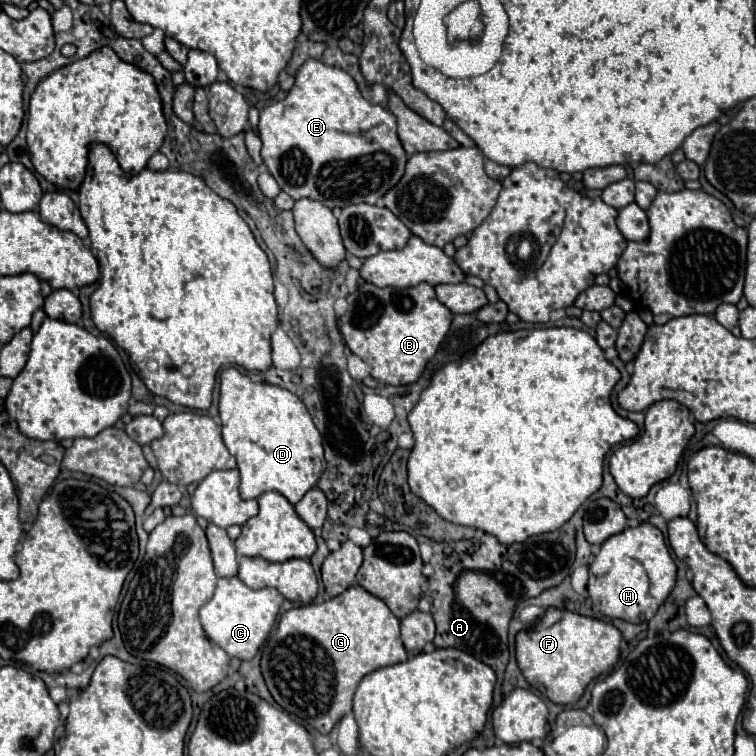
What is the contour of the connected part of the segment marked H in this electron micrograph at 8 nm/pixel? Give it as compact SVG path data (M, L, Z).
M643 522L635 528L627 528L611 538L607 538L601 544L599 554L595 556L595 560L589 564L589 596L593 600L593 608L599 610L601 614L609 616L609 618L621 618L625 622L647 622L655 616L655 612L659 610L659 606L665 602L665 598L669 596L669 592L673 590L677 582L677 566L669 554L669 548L665 544L665 538L661 534L661 530L649 522Z

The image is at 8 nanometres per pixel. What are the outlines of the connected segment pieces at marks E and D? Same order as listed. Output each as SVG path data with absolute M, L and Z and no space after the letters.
M309 58L297 70L295 84L287 92L285 100L263 108L259 116L259 136L263 142L261 158L281 190L293 200L311 198L319 200L327 208L343 208L347 204L359 202L375 204L401 180L407 164L407 154L397 136L395 116L387 108L367 102L347 72L325 66L315 58Z
M225 368L219 376L219 418L223 442L237 458L241 472L241 498L257 498L267 490L281 492L297 504L311 490L325 470L321 434L315 428L305 404L287 388L257 384L237 368Z

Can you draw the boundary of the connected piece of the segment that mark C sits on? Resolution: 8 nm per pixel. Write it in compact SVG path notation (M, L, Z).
M237 576L219 578L213 598L199 610L199 620L209 640L219 644L229 656L235 656L239 660L251 660L275 626L277 612L283 600L283 594L275 588L251 590Z

